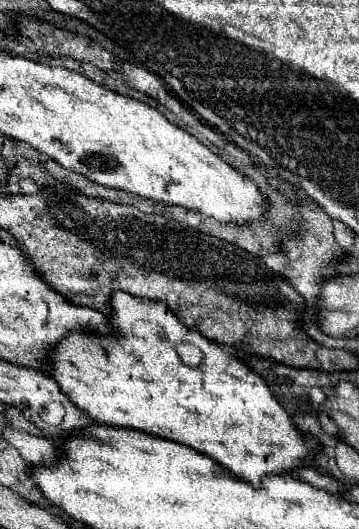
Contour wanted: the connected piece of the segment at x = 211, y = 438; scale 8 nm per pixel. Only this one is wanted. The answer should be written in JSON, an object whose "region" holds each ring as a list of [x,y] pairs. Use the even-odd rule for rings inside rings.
{"region":[[[116,291],[110,305],[114,313],[110,323],[118,333],[118,339],[74,331],[74,335],[70,333],[58,343],[54,355],[50,357],[50,365],[44,369],[44,373],[56,379],[62,391],[92,419],[98,419],[98,423],[104,425],[138,429],[188,445],[212,457],[228,473],[252,483],[254,487],[258,487],[266,475],[292,473],[304,467],[306,461],[316,453],[320,453],[322,445],[312,435],[306,435],[296,427],[290,413],[276,401],[268,389],[268,383],[258,373],[254,373],[244,361],[230,355],[214,341],[206,339],[198,329],[186,327],[164,301],[142,299],[124,291]],[[182,341],[196,345],[204,353],[196,367],[190,367],[180,359],[176,345]]]}

